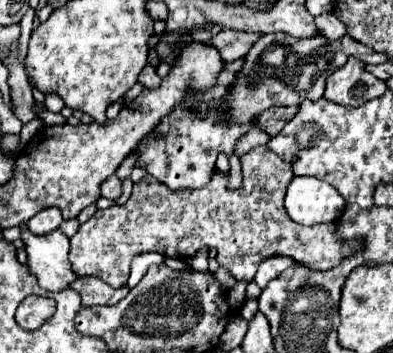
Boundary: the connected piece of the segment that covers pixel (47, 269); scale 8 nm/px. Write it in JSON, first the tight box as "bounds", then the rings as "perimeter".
{"bounds":[21,224,79,292],"perimeter":[[[21,224],[21,238],[27,250],[27,264],[33,276],[37,276],[39,286],[49,292],[61,292],[69,288],[79,276],[73,274],[69,262],[69,238],[63,236],[59,230],[53,234],[35,236]]]}

